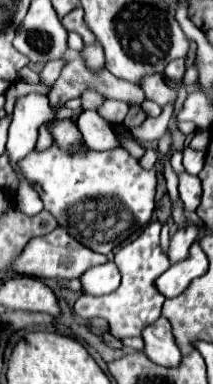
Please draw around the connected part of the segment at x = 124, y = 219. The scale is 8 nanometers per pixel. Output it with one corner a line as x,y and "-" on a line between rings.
53,141
45,151
29,153
17,167
39,197
43,195
43,209
57,219
59,227
65,227
73,239
91,251
109,255
119,245
131,241
153,215
155,171
145,171
125,149
59,149

